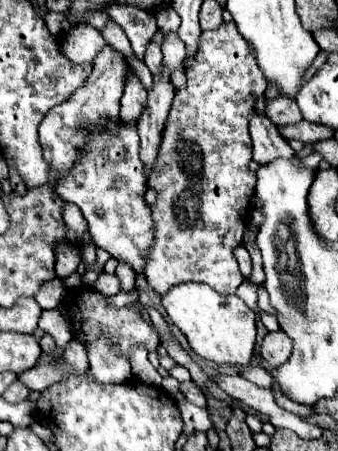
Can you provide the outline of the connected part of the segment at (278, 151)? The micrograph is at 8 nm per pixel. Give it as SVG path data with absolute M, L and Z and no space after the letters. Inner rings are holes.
M251 113L249 133L253 141L253 159L259 165L265 165L279 157L291 157L295 153L289 143L279 135L277 127L263 113Z

